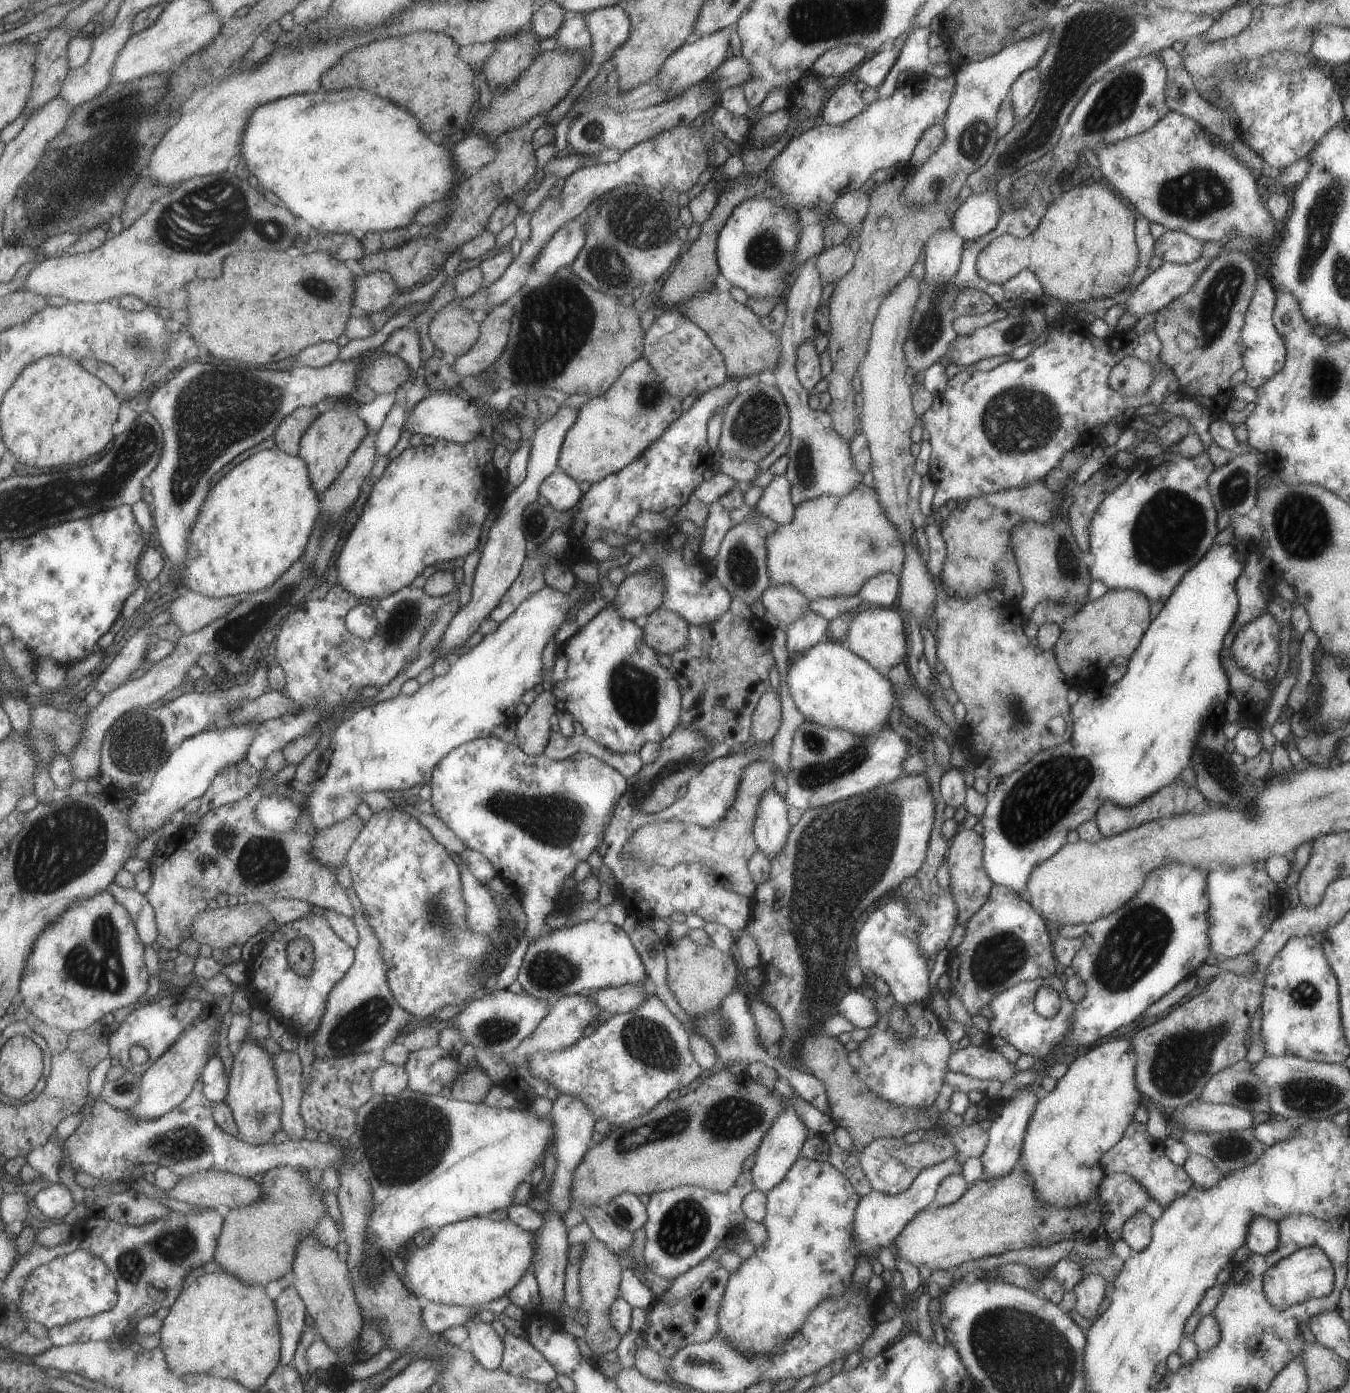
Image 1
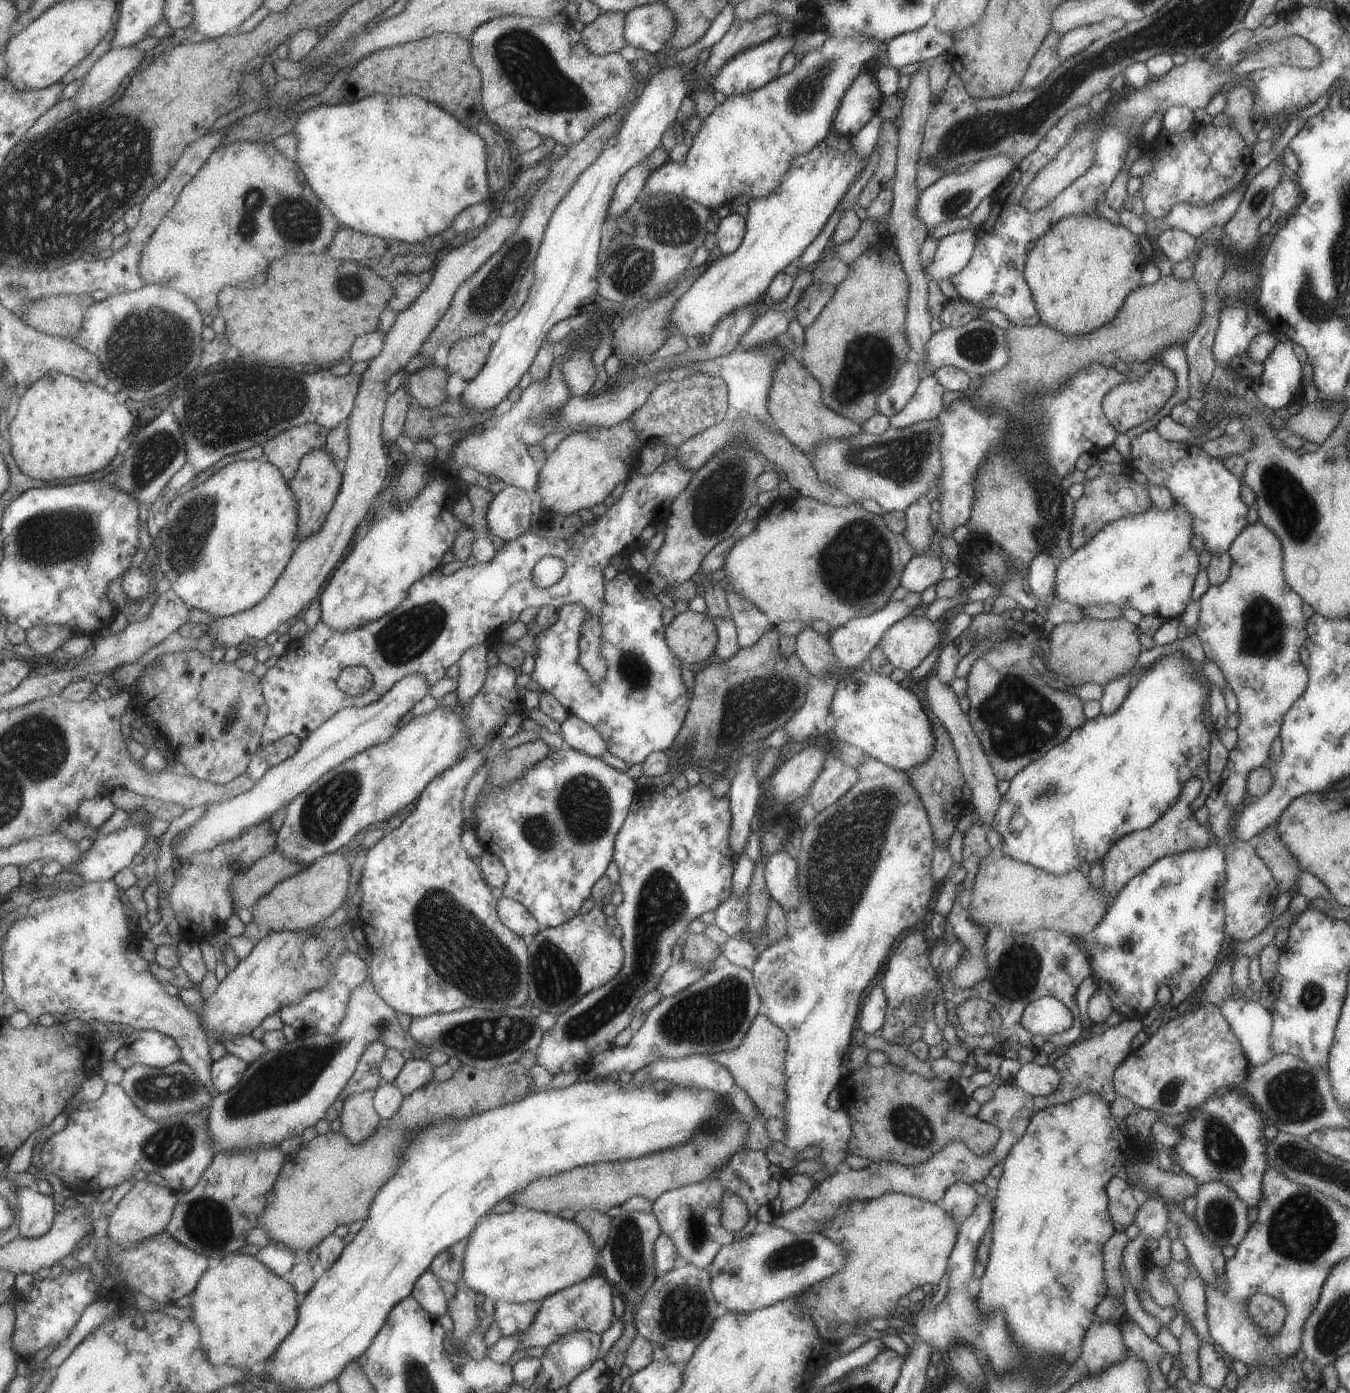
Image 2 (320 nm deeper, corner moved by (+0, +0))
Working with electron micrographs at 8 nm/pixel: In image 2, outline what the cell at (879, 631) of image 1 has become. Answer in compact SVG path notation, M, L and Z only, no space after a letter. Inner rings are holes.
M908 614L881 634L878 648L893 668L911 673L939 643L939 630L925 617Z

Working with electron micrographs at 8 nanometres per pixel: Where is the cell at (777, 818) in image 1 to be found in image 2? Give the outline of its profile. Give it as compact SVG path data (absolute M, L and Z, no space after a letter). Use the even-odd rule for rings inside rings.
M779 850L769 856L763 866L763 876L767 893L784 912L797 908L799 892L797 892L797 866L795 860Z

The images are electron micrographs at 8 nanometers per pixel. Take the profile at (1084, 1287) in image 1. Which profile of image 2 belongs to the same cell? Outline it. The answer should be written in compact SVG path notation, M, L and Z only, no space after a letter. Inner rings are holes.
M1095 1318L1083 1334L1081 1354L1089 1376L1099 1376L1107 1366L1125 1360L1122 1333L1112 1319Z

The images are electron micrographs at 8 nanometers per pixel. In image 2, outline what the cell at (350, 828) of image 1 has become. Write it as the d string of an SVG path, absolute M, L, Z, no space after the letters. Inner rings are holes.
M275 849L255 860L248 871L241 872L228 885L229 897L233 900L233 913L239 909L250 910L261 896L268 894L278 883L294 876L303 866L285 859Z

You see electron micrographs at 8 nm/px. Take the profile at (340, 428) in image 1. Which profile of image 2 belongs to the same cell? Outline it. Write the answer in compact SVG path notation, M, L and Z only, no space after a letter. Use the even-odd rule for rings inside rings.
M313 448L299 460L295 475L291 478L289 490L293 492L293 498L297 502L297 542L317 534L319 528L325 522L327 512L331 510L333 500L337 496L342 482L341 466L337 466L325 448Z

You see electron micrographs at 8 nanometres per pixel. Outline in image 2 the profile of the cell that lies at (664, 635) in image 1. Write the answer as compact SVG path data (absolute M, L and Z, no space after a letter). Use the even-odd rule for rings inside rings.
M687 609L677 614L664 628L664 640L669 652L682 664L691 666L705 662L714 654L717 636L706 614Z

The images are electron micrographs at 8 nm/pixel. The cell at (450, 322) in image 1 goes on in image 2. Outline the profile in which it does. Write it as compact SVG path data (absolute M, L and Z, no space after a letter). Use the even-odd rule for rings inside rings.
M483 334L465 336L448 349L447 364L444 369L448 373L458 374L466 382L472 380L483 368L491 346L491 340Z

